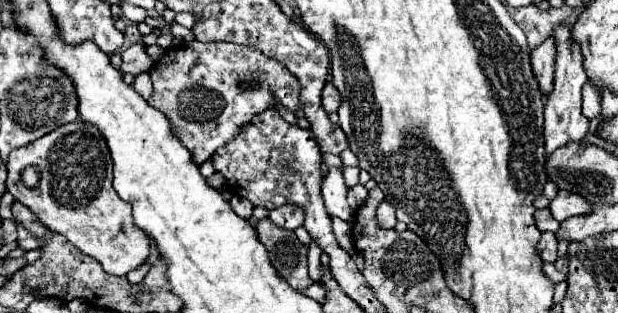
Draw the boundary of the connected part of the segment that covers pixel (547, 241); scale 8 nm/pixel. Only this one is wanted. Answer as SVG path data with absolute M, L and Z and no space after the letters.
M542 232L542 238L536 244L536 250L538 250L542 260L556 262L558 256L556 256L556 238L554 238L554 234L552 232Z

